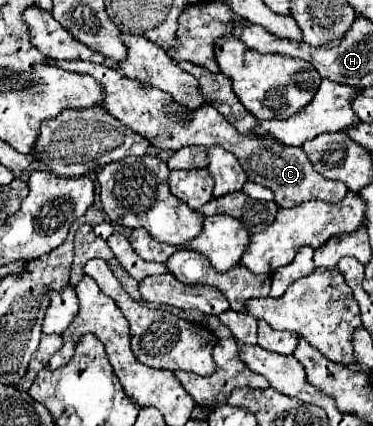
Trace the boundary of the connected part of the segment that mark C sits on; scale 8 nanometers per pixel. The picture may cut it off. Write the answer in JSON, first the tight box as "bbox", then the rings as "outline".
{"bbox":[46,59,348,209],"outline":[[[46,59],[46,61],[64,71],[74,71],[80,75],[94,77],[104,89],[102,107],[112,117],[120,119],[124,125],[132,127],[136,133],[144,135],[152,145],[164,151],[176,151],[186,145],[204,145],[204,147],[220,145],[222,149],[234,153],[238,163],[246,171],[248,179],[272,189],[274,201],[278,203],[278,207],[288,209],[288,207],[296,207],[310,199],[322,199],[322,201],[332,203],[332,201],[340,201],[348,193],[344,183],[324,179],[320,173],[316,173],[310,159],[304,155],[300,147],[286,147],[270,137],[246,137],[238,133],[212,105],[202,105],[194,111],[188,111],[186,107],[174,103],[168,93],[156,87],[150,87],[150,85],[144,85],[136,79],[128,79],[120,69],[110,69],[106,65],[96,65],[96,63],[78,61],[78,59],[76,61]]]}

